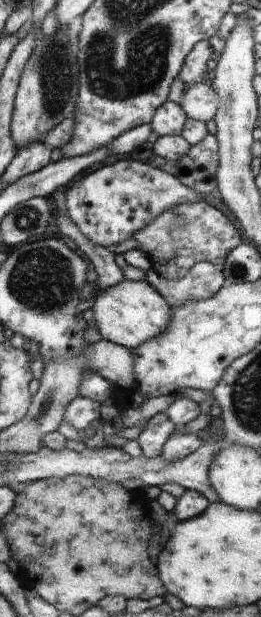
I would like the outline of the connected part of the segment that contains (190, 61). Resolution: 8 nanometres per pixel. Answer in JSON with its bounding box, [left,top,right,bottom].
[177,40,213,86]

